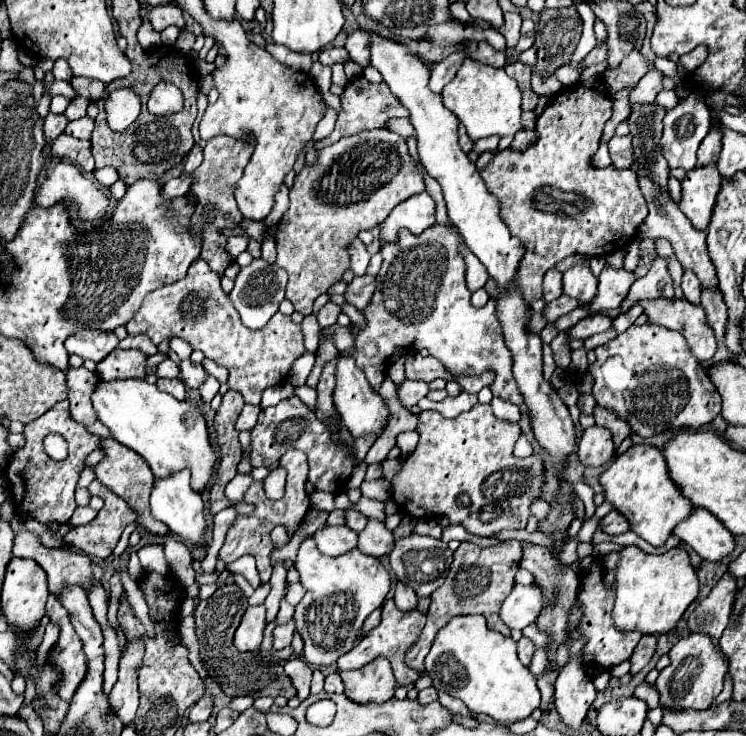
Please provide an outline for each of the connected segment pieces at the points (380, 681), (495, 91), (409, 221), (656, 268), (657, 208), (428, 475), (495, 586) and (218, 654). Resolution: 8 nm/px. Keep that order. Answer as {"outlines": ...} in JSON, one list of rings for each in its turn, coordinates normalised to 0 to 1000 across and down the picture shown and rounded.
{"outlines":[[[[504,895],[483,909],[456,914],[461,925],[461,944],[475,955],[517,955],[528,947],[531,925],[525,923],[525,906],[517,895]]],[[[630,77],[619,83],[619,91],[611,96],[611,105],[595,118],[592,137],[595,137],[595,145],[606,151],[614,159],[614,164],[625,173],[633,192],[657,186],[657,183],[678,186],[700,175],[697,170],[700,126],[692,110],[681,105],[676,94],[662,94],[657,88],[633,83]]],[[[574,260],[552,265],[552,270],[544,270],[542,276],[531,279],[525,284],[525,292],[520,292],[520,298],[509,306],[509,325],[512,327],[531,325],[539,308],[560,319],[568,311],[574,311],[579,303],[584,303],[582,289],[584,289],[584,276],[574,265]]],[[[879,349],[871,368],[861,376],[853,379],[853,385],[847,387],[847,395],[842,398],[842,406],[836,406],[836,412],[828,420],[831,425],[839,425],[847,414],[853,414],[861,406],[898,406],[903,401],[901,393],[901,376],[893,365],[893,352],[890,349]]],[[[855,243],[855,251],[863,265],[866,273],[869,273],[870,291],[863,303],[855,308],[855,319],[863,325],[879,325],[889,322],[898,327],[898,333],[903,336],[903,344],[909,349],[909,355],[914,357],[917,365],[925,365],[933,371],[933,376],[941,382],[944,390],[954,390],[962,385],[962,376],[960,376],[960,368],[957,368],[957,360],[949,349],[949,338],[946,338],[946,314],[936,314],[928,308],[928,303],[920,298],[920,292],[909,284],[909,279],[898,270],[895,260],[887,260],[882,251],[879,251],[873,243]]],[[[638,548],[630,558],[598,569],[584,558],[566,558],[560,567],[558,586],[563,588],[560,607],[544,621],[539,637],[525,651],[525,678],[547,700],[566,705],[582,700],[598,700],[606,713],[619,713],[627,724],[657,730],[673,719],[702,719],[710,697],[710,683],[724,673],[729,629],[724,618],[708,624],[692,624],[686,618],[690,602],[698,590],[694,576],[665,569],[657,550]]],[[[689,732],[660,740],[660,743],[641,743],[635,738],[619,735],[617,743],[609,749],[609,762],[603,768],[603,776],[601,776],[595,795],[587,798],[576,808],[579,819],[576,819],[576,827],[571,833],[571,838],[574,838],[571,852],[566,855],[558,874],[544,885],[544,890],[542,890],[544,904],[560,914],[568,914],[568,893],[574,890],[574,885],[584,868],[584,860],[603,841],[609,841],[614,836],[646,836],[646,838],[651,838],[651,849],[657,855],[684,865],[684,855],[676,846],[670,846],[668,830],[670,830],[673,817],[678,814],[678,808],[689,798],[689,781],[694,776],[697,757],[700,757],[700,740],[697,740],[697,735],[689,735]]],[[[316,792],[300,795],[276,817],[265,817],[260,841],[263,841],[265,871],[268,871],[268,895],[279,912],[279,917],[308,947],[335,944],[343,950],[351,944],[362,944],[362,947],[378,944],[383,950],[391,950],[397,944],[397,936],[394,936],[389,920],[381,914],[378,901],[365,901],[365,895],[354,895],[343,885],[338,885],[338,887],[316,885],[311,868],[314,868],[314,857],[319,855],[322,841],[330,827],[332,827],[332,814]]]]}

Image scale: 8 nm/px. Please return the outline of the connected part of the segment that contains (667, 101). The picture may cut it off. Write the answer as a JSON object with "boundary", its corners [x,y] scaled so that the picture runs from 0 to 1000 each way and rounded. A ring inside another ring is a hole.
{"boundary":[[[890,121],[890,124],[879,132],[879,137],[882,137],[882,140],[887,140],[887,145],[890,145],[890,148],[901,148],[901,145],[906,145],[906,143],[909,143],[909,137],[912,137],[912,135],[906,132],[906,126],[903,126],[903,124],[893,124],[893,121]]]}

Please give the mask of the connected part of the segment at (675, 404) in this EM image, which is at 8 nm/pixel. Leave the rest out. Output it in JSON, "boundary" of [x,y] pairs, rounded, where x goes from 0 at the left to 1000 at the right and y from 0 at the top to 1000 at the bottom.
{"boundary":[[[866,439],[861,444],[847,442],[826,461],[804,469],[799,474],[799,493],[788,499],[788,507],[796,512],[794,537],[804,553],[815,553],[826,558],[834,569],[839,569],[850,588],[858,594],[874,594],[898,583],[936,583],[941,577],[954,575],[957,567],[965,564],[965,534],[960,531],[949,501],[938,496],[938,490],[925,480],[920,461],[909,450],[895,450],[893,444]]]}

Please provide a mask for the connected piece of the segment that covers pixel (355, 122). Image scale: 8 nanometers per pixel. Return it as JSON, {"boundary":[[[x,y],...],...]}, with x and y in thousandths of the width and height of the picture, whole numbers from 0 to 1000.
{"boundary":[[[477,105],[477,107],[466,110],[466,115],[461,118],[461,126],[458,126],[456,135],[458,135],[458,148],[453,151],[450,173],[448,173],[448,178],[445,178],[437,189],[421,194],[424,202],[432,202],[432,200],[437,200],[437,197],[445,197],[445,194],[450,194],[456,186],[475,183],[475,181],[488,178],[488,175],[517,175],[523,162],[547,159],[547,148],[542,148],[542,143],[536,140],[536,135],[523,126],[523,121],[520,121],[517,113],[501,115],[501,113],[493,113],[488,105]]]}

